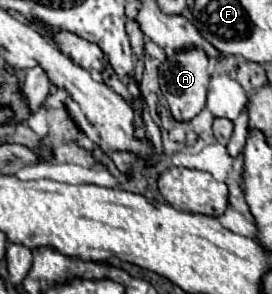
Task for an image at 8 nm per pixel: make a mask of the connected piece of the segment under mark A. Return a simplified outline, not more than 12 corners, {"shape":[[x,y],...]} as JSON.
{"shape":[[199,48],[159,66],[161,92],[181,122],[207,100],[209,58]]}

